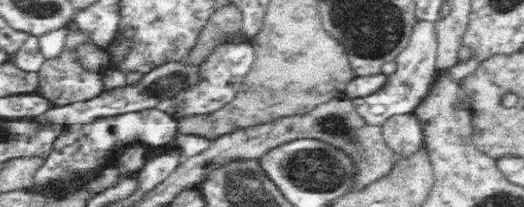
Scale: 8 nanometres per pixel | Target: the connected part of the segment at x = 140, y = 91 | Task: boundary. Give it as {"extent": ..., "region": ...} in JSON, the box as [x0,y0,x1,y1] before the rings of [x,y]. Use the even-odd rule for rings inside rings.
{"extent":[23,61,203,126],"region":[[[173,61],[159,67],[155,67],[145,73],[137,83],[133,85],[125,84],[123,87],[105,88],[103,93],[94,99],[76,102],[62,107],[51,107],[47,111],[43,111],[41,115],[33,118],[23,118],[23,122],[35,122],[39,126],[59,126],[87,124],[95,121],[97,117],[111,117],[111,115],[119,115],[120,113],[129,113],[131,111],[143,111],[144,109],[153,109],[164,99],[175,99],[177,95],[183,95],[187,89],[191,89],[198,83],[202,82],[202,66],[203,61],[189,63],[189,61]]]}

